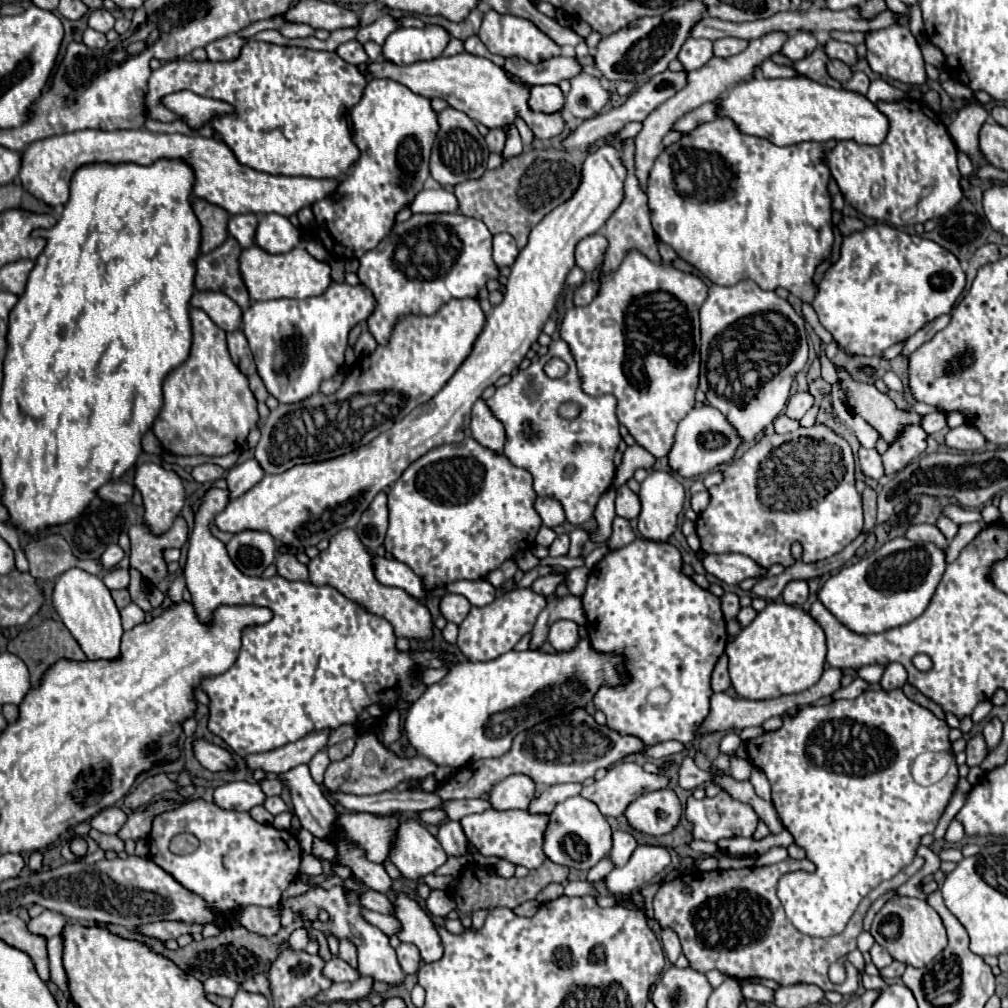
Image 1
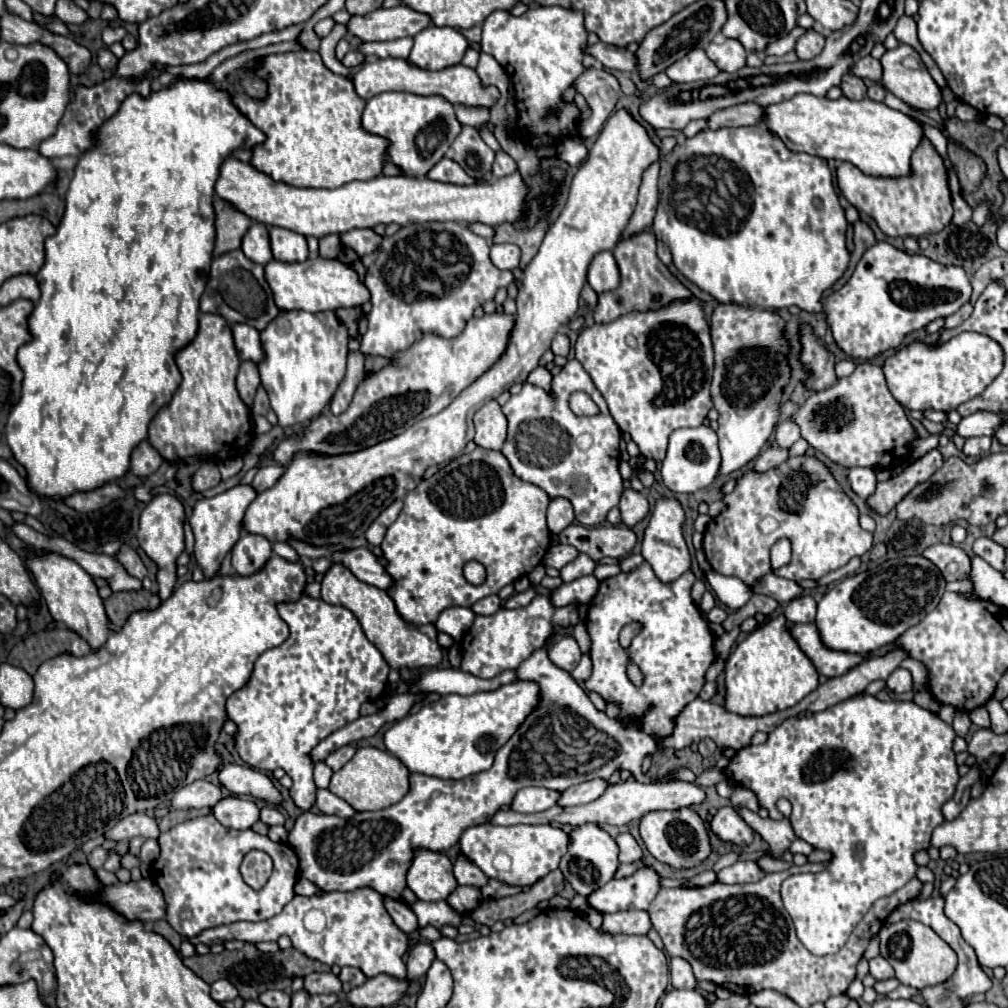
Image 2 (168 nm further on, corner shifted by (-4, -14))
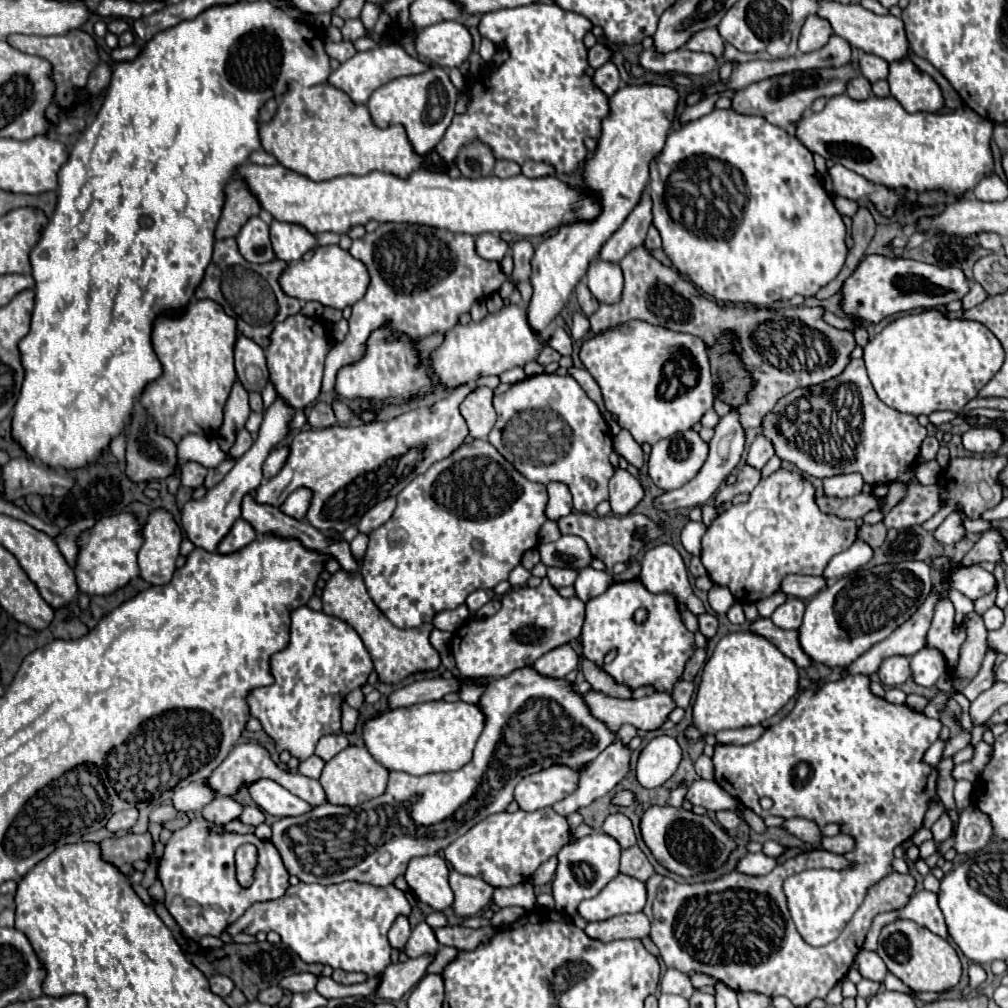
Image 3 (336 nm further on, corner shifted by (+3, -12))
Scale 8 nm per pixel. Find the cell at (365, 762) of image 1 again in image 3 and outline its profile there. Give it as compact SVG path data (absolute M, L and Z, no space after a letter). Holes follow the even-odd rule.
M350 745L344 751L340 751L336 757L332 757L322 771L320 777L320 785L326 791L326 801L332 805L348 805L348 807L356 807L364 801L370 801L374 797L380 797L382 793L386 793L386 781L388 781L388 769L384 765L380 765L366 747L356 747Z

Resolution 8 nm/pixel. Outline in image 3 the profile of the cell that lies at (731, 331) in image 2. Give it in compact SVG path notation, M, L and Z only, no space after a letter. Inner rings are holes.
M732 407L724 417L720 417L718 425L714 427L714 437L710 441L710 453L708 453L708 459L702 465L700 473L692 481L688 481L684 487L668 491L662 497L658 497L654 501L654 505L658 509L664 509L664 511L678 509L678 507L698 507L698 505L704 505L710 497L714 497L714 493L718 491L720 483L734 471L738 461L742 459L744 443L746 443L746 431L742 429L742 423L740 423L740 417L738 417L738 409Z

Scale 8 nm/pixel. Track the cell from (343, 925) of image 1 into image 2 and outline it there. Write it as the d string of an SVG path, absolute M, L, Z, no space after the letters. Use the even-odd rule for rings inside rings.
M357 889L349 893L323 893L323 895L295 895L293 901L285 905L285 909L265 921L249 923L249 921L237 921L225 927L215 927L213 931L203 931L197 935L197 939L189 939L193 945L205 943L225 943L229 939L239 939L247 943L261 943L261 941L277 941L281 935L287 935L293 941L293 947L307 955L309 959L317 959L327 965L339 965L339 967L357 967L367 977L375 977L379 973L393 975L397 979L405 979L405 963L403 955L407 951L407 935L393 923L391 915L387 913L383 905L383 895L379 895L373 889ZM309 909L319 909L327 917L327 925L321 933L311 933L303 925L303 917Z

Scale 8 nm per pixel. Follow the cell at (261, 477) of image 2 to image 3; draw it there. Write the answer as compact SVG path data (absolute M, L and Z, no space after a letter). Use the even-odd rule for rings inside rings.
M288 447L272 449L270 455L268 455L266 461L264 461L264 467L262 467L262 475L264 475L264 479L274 477L274 473L278 473L278 469L282 469L286 457L288 457Z

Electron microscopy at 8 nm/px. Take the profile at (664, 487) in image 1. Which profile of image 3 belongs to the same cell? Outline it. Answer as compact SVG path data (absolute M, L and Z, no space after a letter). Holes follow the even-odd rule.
M662 543L644 553L640 581L652 593L674 593L676 601L686 603L694 615L706 613L704 603L690 589L688 571L678 549L670 543Z

